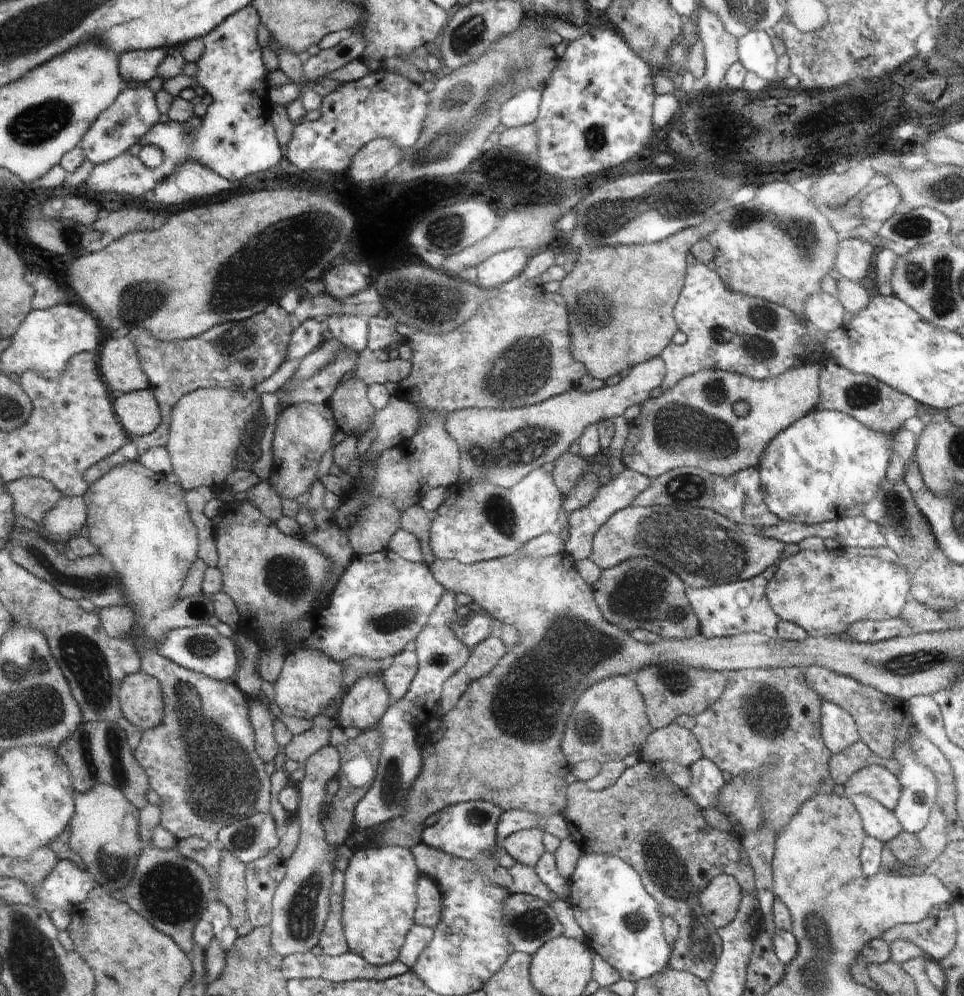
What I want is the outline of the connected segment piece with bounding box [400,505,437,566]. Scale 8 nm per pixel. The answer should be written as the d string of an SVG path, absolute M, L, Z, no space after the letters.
M419 505L409 507L401 514L401 531L413 533L418 538L423 553L423 561L425 565L430 565L431 560L435 557L429 546L429 531L437 512L427 512Z

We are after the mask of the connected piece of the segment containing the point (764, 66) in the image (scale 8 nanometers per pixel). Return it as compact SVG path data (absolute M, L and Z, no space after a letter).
M751 31L739 40L737 52L739 62L747 72L754 72L756 76L774 82L776 76L776 54L772 48L772 40L766 32Z

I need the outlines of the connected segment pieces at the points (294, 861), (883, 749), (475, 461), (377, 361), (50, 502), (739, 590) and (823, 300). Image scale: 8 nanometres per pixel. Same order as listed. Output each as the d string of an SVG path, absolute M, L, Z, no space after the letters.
M331 745L320 748L304 763L306 775L297 785L299 806L295 815L299 822L299 842L290 859L284 862L286 873L278 884L271 903L272 946L283 958L309 952L320 942L329 915L329 895L335 869L345 870L348 862L338 861L325 840L320 808L328 802L326 785L341 772L339 753Z
M823 665L810 666L804 674L809 686L822 700L834 701L852 714L860 741L878 757L892 759L897 745L906 743L911 738L913 717L908 701L884 695L873 687L862 685L852 677L843 676Z
M660 357L652 358L644 363L634 366L625 378L618 382L597 389L596 391L582 391L577 387L554 396L544 403L512 409L467 409L451 413L446 422L450 437L457 442L461 454L461 479L489 479L503 488L515 486L524 476L535 469L544 468L545 464L554 463L562 454L579 441L584 430L591 425L623 416L625 411L634 404L641 405L650 398L652 390L659 389L665 377L665 363Z
M366 349L360 353L358 368L353 372L367 386L372 384L384 385L386 382L399 383L411 374L411 362L404 361L393 354L389 359L382 360Z
M25 477L8 483L7 488L13 497L16 514L29 517L38 526L64 496L50 480L37 477Z
M777 564L769 567L762 575L754 579L745 579L734 583L708 587L686 587L686 597L700 626L704 637L724 637L741 633L762 633L776 638L780 618L769 604L765 589L776 573Z
M818 292L806 300L805 318L825 334L836 331L846 321L846 310L836 297L826 292Z

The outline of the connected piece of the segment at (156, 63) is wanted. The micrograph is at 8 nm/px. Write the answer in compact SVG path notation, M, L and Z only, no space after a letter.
M172 49L133 51L120 58L120 74L128 82L150 82L159 74L159 68Z

